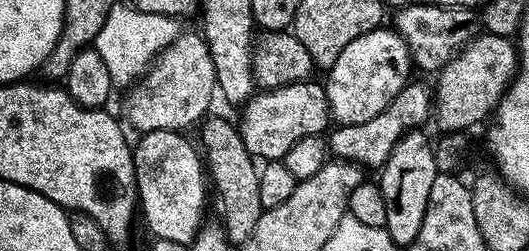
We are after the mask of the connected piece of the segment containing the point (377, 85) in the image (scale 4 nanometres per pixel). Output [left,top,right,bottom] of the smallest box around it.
[323,28,414,124]

